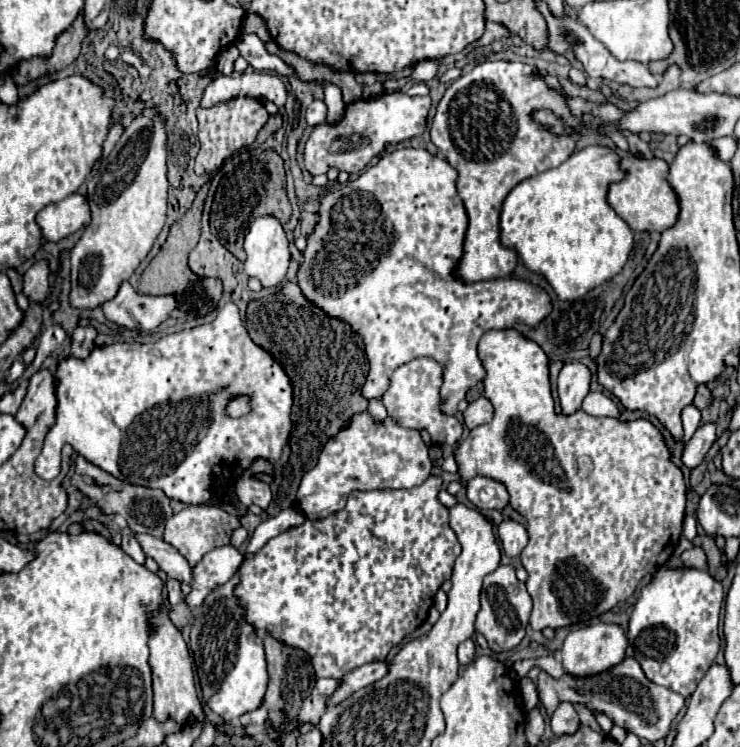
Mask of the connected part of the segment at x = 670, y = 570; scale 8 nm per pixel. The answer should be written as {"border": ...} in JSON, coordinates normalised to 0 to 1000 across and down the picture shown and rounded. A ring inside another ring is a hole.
{"border":[[[892,759],[878,778],[868,786],[865,799],[857,810],[857,818],[849,831],[849,858],[857,869],[857,882],[865,888],[873,906],[895,917],[922,933],[932,933],[938,922],[943,920],[946,909],[957,898],[959,888],[965,888],[970,871],[973,871],[973,850],[970,850],[970,826],[973,813],[978,805],[978,788],[976,780],[968,778],[954,764],[946,764],[941,759]]]}

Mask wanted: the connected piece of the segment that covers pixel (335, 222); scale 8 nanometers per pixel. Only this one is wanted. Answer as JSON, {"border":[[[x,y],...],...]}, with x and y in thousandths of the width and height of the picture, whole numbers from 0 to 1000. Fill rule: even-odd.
{"border":[[[535,199],[532,205],[516,207],[514,216],[484,240],[457,256],[441,258],[435,266],[430,301],[422,315],[416,315],[411,352],[403,363],[403,382],[422,406],[430,406],[443,422],[468,427],[468,432],[489,448],[500,486],[489,521],[495,534],[514,534],[535,491],[576,475],[600,489],[597,548],[614,556],[632,521],[657,505],[657,494],[646,478],[651,448],[670,438],[692,440],[697,432],[727,438],[746,416],[743,395],[735,387],[695,368],[643,379],[630,379],[614,368],[627,341],[632,307],[632,288],[616,256],[616,240],[619,229],[603,213],[576,199]],[[497,280],[508,280],[505,299],[481,299],[481,288]]]}

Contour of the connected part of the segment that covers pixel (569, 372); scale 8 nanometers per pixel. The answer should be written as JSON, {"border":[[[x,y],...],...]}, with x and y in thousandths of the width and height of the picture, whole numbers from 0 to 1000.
{"border":[[[773,483],[759,491],[754,502],[754,531],[759,537],[757,539],[759,553],[770,556],[778,548],[784,548],[786,534],[797,523],[797,510],[800,510],[800,499],[789,486]]]}

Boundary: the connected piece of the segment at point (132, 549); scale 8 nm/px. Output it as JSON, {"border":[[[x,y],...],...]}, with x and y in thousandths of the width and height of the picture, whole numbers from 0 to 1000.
{"border":[[[168,705],[168,708],[165,708],[165,735],[168,735],[181,751],[195,754],[195,746],[197,746],[197,743],[195,743],[195,738],[192,738],[186,722],[184,722],[184,714],[181,714],[176,705]]]}

